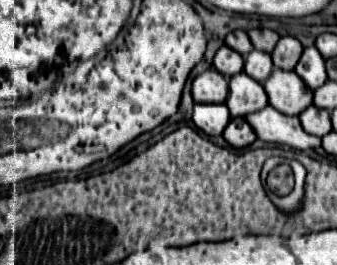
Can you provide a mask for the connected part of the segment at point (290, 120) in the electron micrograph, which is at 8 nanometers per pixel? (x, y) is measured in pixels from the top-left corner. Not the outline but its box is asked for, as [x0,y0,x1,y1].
[247,106,321,150]

